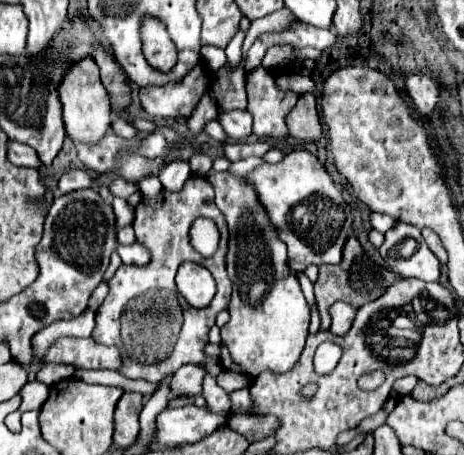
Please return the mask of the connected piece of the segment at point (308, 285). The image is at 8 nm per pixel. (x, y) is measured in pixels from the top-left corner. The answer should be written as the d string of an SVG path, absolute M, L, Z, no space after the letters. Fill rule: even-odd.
M295 272L295 276L297 277L302 292L304 293L305 299L309 304L310 309L316 305L315 296L313 293L313 283L304 275L303 272Z

